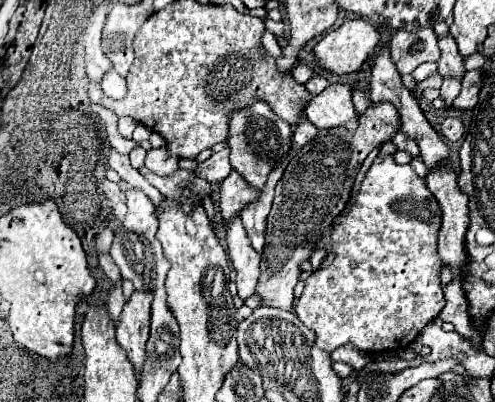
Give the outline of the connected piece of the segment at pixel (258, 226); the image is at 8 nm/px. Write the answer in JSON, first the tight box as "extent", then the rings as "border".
{"extent":[242,163,286,253],"border":[[[280,163],[268,177],[262,193],[260,193],[260,199],[258,203],[252,203],[248,205],[244,211],[242,211],[242,223],[248,231],[248,237],[252,241],[252,247],[259,253],[264,251],[264,223],[266,223],[266,217],[270,213],[270,205],[272,205],[272,199],[274,199],[274,185],[278,183],[278,179],[282,177],[282,171],[284,171],[286,163]]]}

